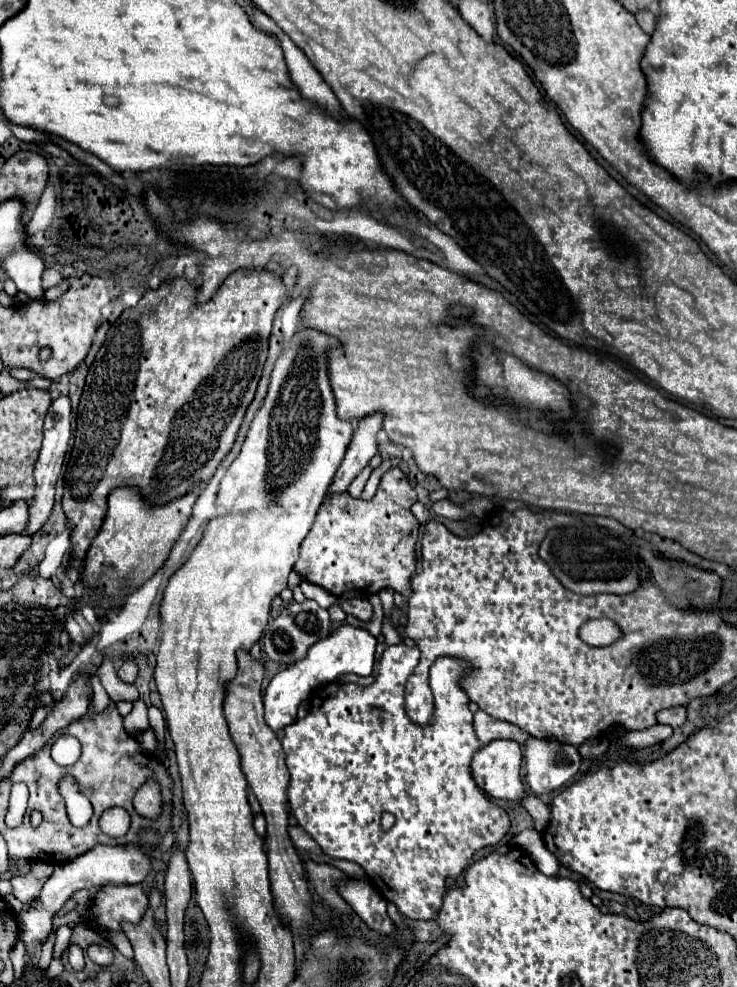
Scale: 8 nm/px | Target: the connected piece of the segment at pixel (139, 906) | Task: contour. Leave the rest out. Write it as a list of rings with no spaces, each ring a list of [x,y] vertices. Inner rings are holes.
[[[106,884],[90,906],[90,924],[100,930],[120,932],[120,922],[128,920],[138,924],[148,908],[148,896],[140,884],[116,886]]]

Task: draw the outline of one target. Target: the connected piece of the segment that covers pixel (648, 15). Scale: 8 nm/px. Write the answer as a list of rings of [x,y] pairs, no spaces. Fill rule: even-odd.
[[[640,10],[640,12],[636,12],[636,20],[638,20],[638,24],[642,26],[642,30],[644,30],[646,34],[652,34],[652,32],[654,32],[654,14],[652,14],[650,10]]]

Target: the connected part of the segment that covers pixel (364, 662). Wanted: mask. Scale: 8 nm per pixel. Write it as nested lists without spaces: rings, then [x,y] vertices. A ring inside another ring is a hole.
[[[342,624],[338,626],[332,636],[316,642],[312,648],[308,648],[308,656],[292,666],[288,666],[286,670],[278,672],[270,686],[266,688],[266,696],[264,696],[264,720],[272,730],[280,730],[288,724],[292,724],[296,720],[296,710],[302,704],[302,700],[306,700],[306,696],[310,696],[310,692],[322,684],[328,684],[332,680],[336,680],[336,676],[340,674],[358,674],[358,676],[370,676],[372,674],[372,666],[374,666],[374,652],[376,652],[376,638],[358,626],[350,626],[350,624]]]

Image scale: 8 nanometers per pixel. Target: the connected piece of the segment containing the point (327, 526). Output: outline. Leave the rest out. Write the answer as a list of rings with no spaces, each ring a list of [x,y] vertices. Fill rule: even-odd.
[[[390,468],[378,484],[378,492],[372,500],[364,502],[360,498],[352,498],[348,492],[330,494],[318,510],[316,522],[308,536],[302,542],[302,554],[294,566],[294,572],[304,580],[328,590],[334,596],[372,596],[384,588],[392,588],[402,596],[410,596],[410,576],[416,570],[414,554],[420,524],[410,512],[410,506],[416,502],[416,492],[406,480],[400,468]]]

